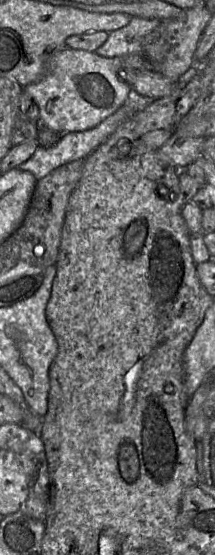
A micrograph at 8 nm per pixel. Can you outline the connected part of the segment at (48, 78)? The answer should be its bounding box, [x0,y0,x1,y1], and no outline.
[23,48,154,134]

